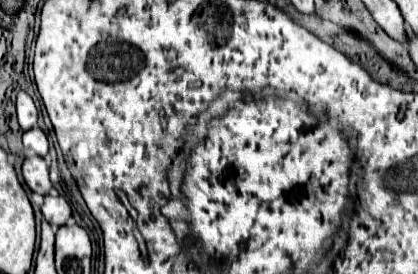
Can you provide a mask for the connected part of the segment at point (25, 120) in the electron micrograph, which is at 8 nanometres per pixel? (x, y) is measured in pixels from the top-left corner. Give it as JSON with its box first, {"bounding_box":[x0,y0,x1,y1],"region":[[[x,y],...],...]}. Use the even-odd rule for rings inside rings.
{"bounding_box":[16,92,38,130],"region":[[[18,92],[16,108],[18,108],[18,122],[20,122],[22,130],[34,128],[36,122],[38,122],[38,108],[36,108],[34,100],[26,92]]]}

